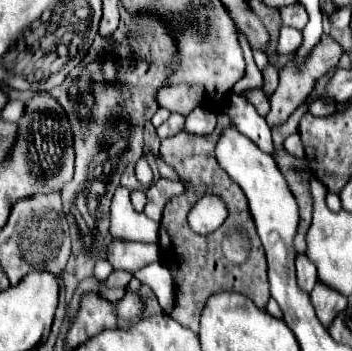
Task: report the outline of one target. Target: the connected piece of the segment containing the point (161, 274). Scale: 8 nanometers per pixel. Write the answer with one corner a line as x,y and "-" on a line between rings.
155,261
155,263
135,271
133,277
139,279
141,283
149,285
153,289
153,293
157,295
161,309
165,313
171,313
173,301
175,301
175,287
173,287
173,277
167,267
163,267
159,261

